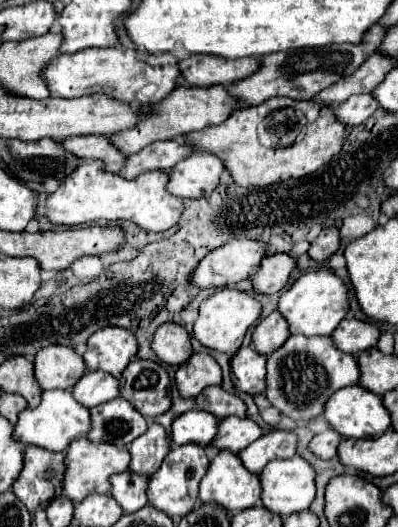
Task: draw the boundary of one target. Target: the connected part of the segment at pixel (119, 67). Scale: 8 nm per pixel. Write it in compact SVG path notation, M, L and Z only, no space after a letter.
M123 45L109 49L83 49L79 53L63 53L43 71L43 79L55 97L83 97L93 93L107 93L127 103L159 103L175 87L181 71L177 57L171 53L149 55L141 49L127 49Z

